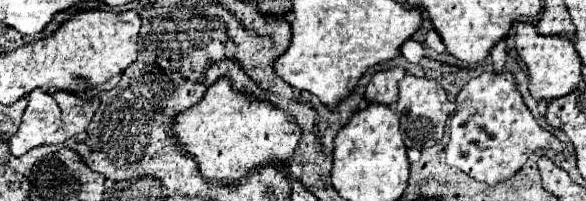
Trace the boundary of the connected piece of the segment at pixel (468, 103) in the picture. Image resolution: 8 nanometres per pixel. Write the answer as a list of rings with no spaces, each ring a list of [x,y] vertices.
[[[483,72],[461,88],[451,118],[451,138],[445,148],[449,166],[463,170],[479,182],[497,184],[511,178],[539,148],[561,152],[565,142],[537,124],[517,90],[513,72]]]

